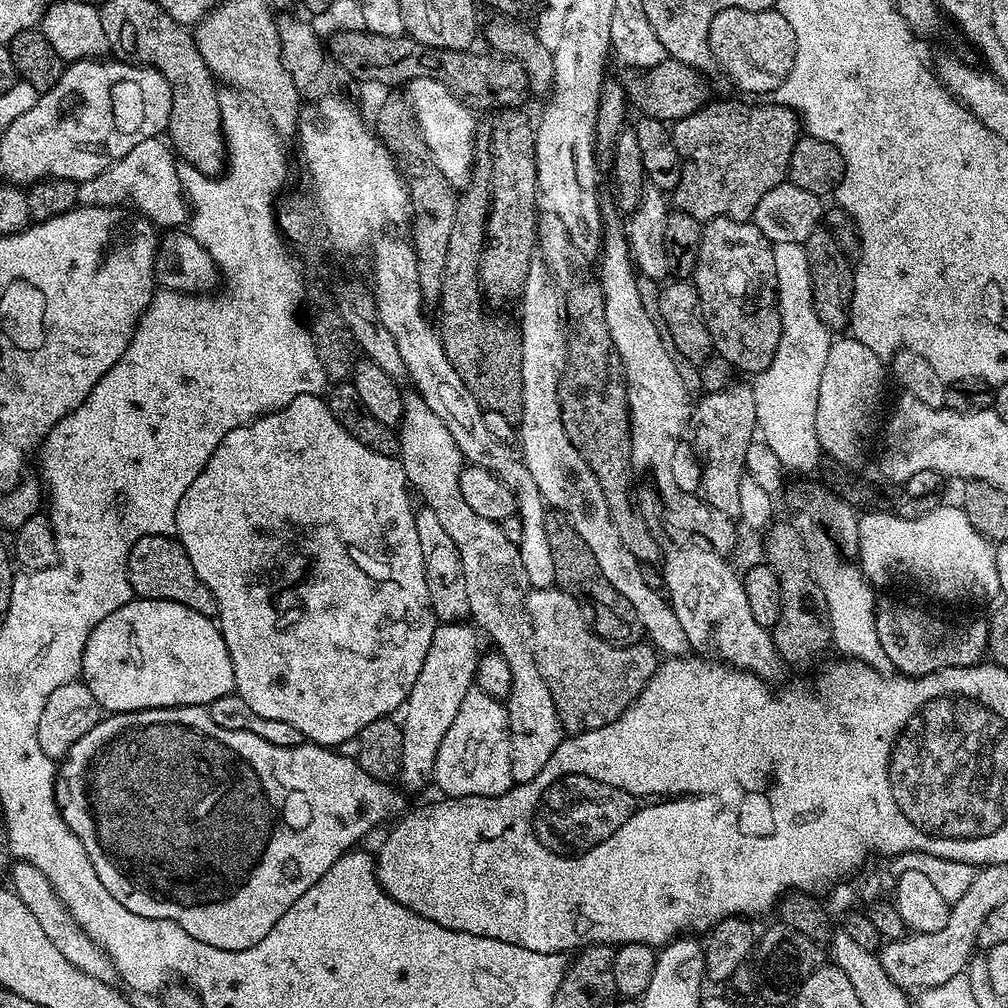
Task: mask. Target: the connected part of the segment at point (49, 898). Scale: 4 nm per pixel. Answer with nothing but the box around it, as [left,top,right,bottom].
[8,861,119,983]

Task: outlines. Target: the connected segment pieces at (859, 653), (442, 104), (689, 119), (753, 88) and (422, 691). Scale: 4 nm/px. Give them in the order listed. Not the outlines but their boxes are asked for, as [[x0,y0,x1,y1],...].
[[814,554,892,673],[406,78,478,189],[671,102,802,222],[708,8,796,94],[398,622,478,788]]

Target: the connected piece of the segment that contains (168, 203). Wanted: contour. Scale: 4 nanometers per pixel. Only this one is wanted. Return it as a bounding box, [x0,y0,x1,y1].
[76,138,190,226]

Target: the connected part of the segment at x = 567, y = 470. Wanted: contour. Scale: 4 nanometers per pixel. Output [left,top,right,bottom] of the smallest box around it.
[518,258,690,658]

